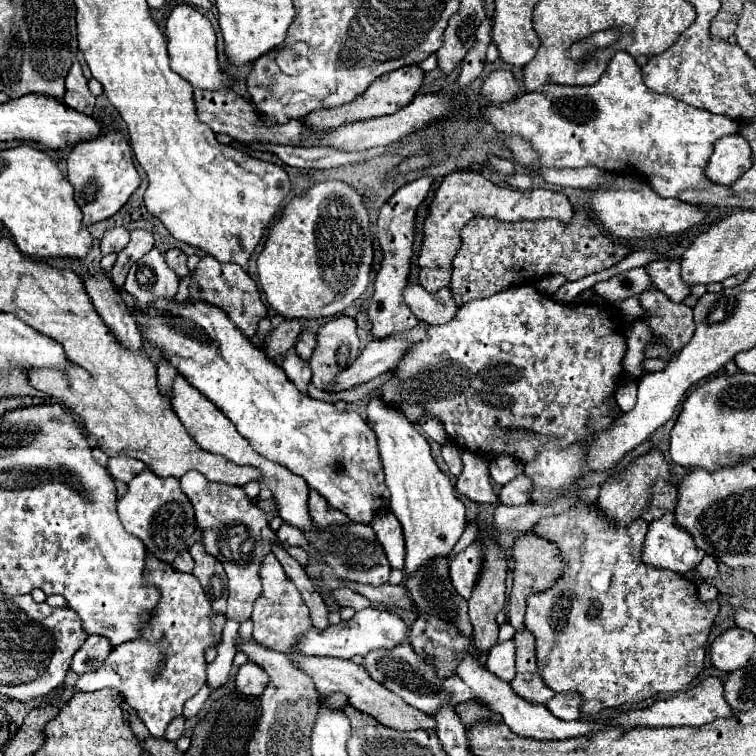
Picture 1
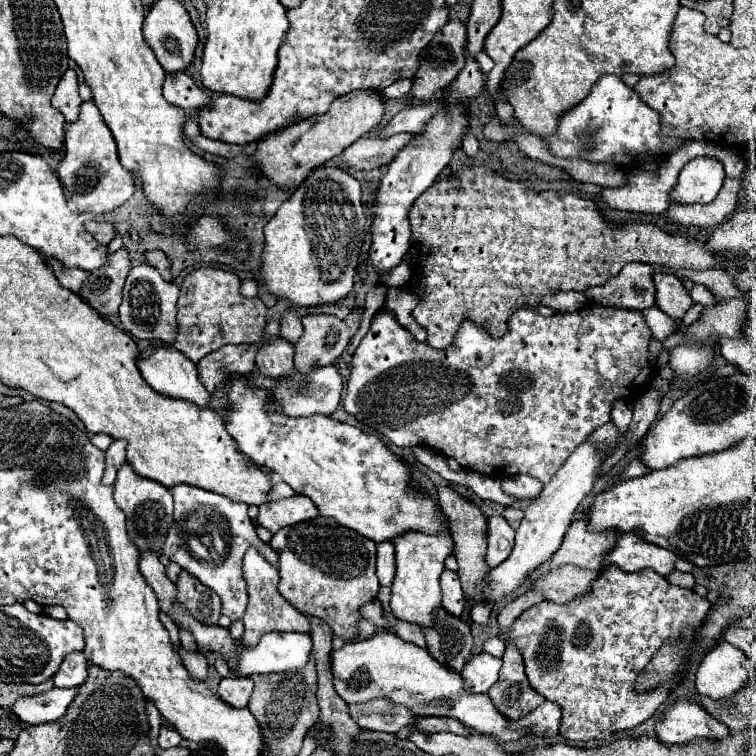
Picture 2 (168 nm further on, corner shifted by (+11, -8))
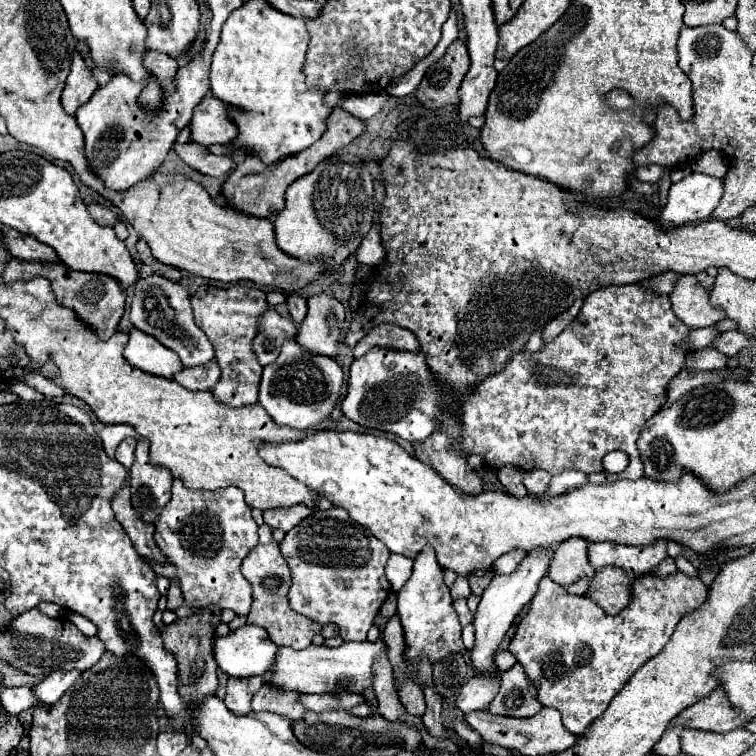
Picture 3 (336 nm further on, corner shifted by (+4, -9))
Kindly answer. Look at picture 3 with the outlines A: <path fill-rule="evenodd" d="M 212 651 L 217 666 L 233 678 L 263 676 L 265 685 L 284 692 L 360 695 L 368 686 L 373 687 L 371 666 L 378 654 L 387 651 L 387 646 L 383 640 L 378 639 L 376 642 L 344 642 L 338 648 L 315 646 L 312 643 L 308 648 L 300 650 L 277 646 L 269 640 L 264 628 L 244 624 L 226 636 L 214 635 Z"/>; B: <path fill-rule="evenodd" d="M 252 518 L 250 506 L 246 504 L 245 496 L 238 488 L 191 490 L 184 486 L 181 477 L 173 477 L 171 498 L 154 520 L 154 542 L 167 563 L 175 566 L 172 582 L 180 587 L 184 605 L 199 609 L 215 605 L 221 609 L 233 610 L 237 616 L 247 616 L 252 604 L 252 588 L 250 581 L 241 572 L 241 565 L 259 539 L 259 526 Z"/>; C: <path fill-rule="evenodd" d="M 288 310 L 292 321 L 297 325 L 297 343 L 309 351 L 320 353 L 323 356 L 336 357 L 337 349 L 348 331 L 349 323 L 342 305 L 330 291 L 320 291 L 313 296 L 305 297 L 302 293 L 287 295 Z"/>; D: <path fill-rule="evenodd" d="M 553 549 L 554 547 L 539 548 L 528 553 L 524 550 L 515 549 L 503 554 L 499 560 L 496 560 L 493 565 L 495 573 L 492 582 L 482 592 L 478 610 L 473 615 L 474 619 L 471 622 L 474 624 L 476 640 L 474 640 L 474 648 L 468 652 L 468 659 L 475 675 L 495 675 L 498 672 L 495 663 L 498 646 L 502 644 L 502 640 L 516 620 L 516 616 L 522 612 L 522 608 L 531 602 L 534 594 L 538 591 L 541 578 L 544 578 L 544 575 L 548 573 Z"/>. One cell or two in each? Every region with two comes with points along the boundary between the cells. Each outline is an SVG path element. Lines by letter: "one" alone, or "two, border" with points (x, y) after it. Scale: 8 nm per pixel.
A: two, border (279, 646), (275, 652), (274, 662), (264, 676)
B: one
C: two, border (307, 297), (305, 316), (297, 325)
D: two, border (527, 553), (515, 571), (507, 574), (495, 573)

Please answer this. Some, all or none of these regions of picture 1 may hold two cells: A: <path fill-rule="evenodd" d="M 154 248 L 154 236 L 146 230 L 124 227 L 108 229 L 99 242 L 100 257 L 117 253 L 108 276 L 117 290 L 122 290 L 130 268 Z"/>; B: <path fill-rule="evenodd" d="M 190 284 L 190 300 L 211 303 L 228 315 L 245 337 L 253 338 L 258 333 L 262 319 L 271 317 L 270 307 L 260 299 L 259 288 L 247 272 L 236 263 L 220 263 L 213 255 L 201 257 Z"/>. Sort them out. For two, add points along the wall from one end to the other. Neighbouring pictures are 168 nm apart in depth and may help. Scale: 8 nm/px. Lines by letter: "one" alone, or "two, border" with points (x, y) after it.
A: two, border (131, 230), (128, 241), (119, 253)
B: one

